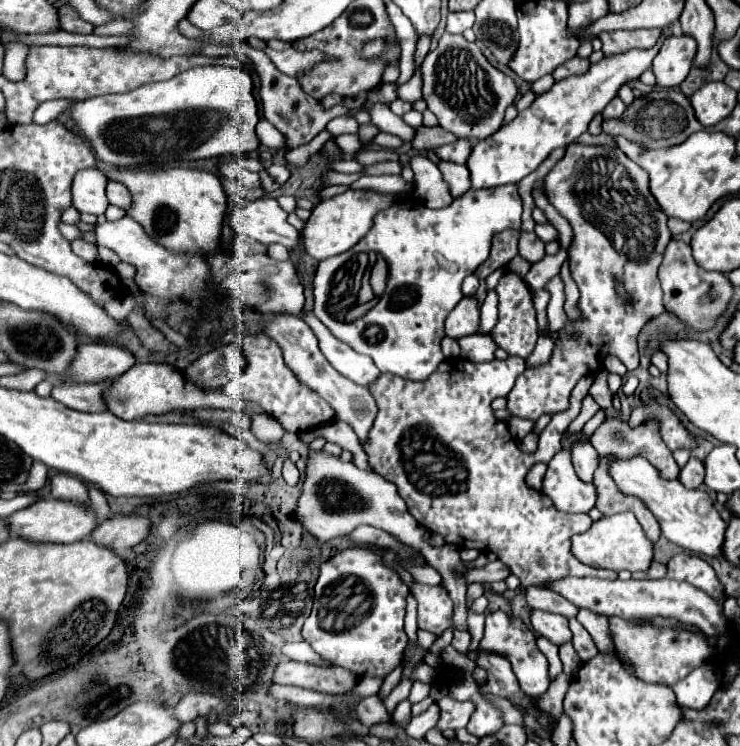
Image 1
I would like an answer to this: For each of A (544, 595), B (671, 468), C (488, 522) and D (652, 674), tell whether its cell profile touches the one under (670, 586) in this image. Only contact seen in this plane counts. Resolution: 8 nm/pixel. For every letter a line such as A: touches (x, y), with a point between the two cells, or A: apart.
A: touches (561, 596)
B: apart
C: touches (579, 577)
D: touches (620, 617)

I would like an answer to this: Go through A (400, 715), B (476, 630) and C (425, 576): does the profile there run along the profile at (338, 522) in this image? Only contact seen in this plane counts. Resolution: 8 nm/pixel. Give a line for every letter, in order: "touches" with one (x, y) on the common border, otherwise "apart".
A: apart
B: touches (467, 621)
C: touches (437, 571)

